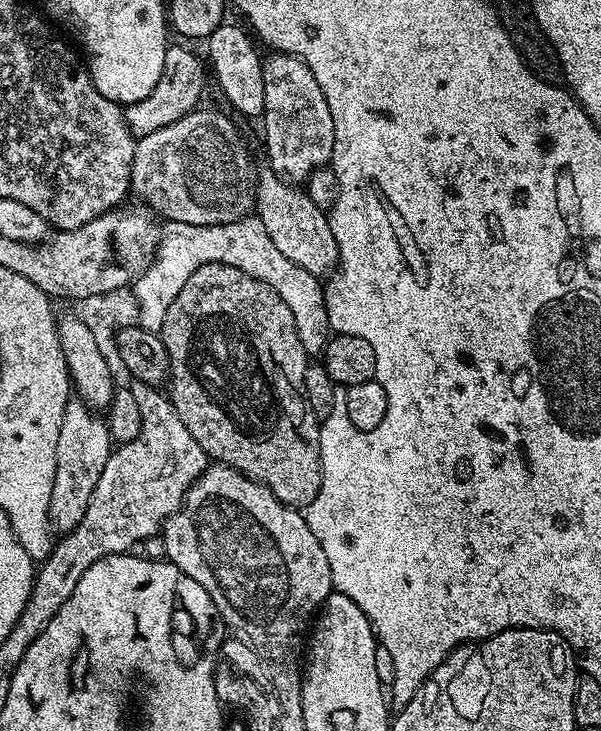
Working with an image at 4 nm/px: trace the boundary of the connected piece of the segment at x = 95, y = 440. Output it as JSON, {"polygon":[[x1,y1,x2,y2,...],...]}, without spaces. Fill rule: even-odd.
{"polygon":[[79,398,69,399,62,414,62,430,58,430,58,458,54,470,54,490,50,490,49,525,57,533,72,532,82,522,86,506,90,506,90,494,102,478,102,466,106,466,114,443,103,419,92,417,88,404]]}

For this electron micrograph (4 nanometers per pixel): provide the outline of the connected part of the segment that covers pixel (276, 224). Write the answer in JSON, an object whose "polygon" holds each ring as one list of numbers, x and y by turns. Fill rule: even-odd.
{"polygon":[[271,170,261,171,256,178,254,212,262,226,266,226,270,242,274,242,279,252,294,262,294,266,321,278,337,271,340,263,338,242,334,242,325,209,314,206,303,187,277,176]]}

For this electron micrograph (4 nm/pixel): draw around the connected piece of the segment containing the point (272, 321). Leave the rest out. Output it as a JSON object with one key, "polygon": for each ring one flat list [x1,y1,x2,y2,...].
{"polygon":[[207,264,198,266,198,270,194,270,194,274,186,278,186,286,178,290,178,298,174,298,174,302,170,302,170,310,166,310,166,318,158,335,166,346,170,362,170,383,167,385,166,395,171,400,178,418,182,418,186,430,194,434,194,442,202,446,209,461,230,466,242,475,265,484,283,504,289,504,297,510,307,509,320,489,320,426,306,399,304,372,308,369,310,357,304,353,302,338,298,338,298,326,294,326,294,314,290,314,290,306,286,306,286,302,282,302,282,298,278,298,278,294,270,290,270,286,258,282,258,278,250,278,250,274,234,266]]}

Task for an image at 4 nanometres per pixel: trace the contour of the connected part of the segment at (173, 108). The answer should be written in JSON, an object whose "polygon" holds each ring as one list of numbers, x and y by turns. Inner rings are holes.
{"polygon":[[173,43,166,50,166,62,162,78,158,78,158,86,154,86,154,90,150,90,142,102,134,102,124,108,124,120,137,138,154,134,154,130,162,130,162,126,170,126,170,122,178,122,178,118,197,111,199,104,196,103,204,96,205,61,201,57,200,61,190,49,183,48,188,46,180,44]]}

